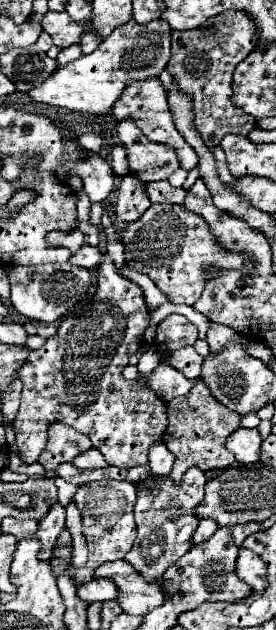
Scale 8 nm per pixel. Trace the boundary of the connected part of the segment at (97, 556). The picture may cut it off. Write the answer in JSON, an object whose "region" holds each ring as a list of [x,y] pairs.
{"region":[[[107,480],[107,482],[91,482],[77,490],[73,496],[75,504],[81,510],[83,516],[83,534],[87,538],[89,548],[89,560],[83,568],[71,566],[71,576],[79,584],[89,582],[95,574],[95,570],[111,560],[125,558],[127,550],[131,550],[135,542],[135,520],[133,520],[133,506],[137,502],[137,490],[131,482],[119,482],[119,480]]]}

